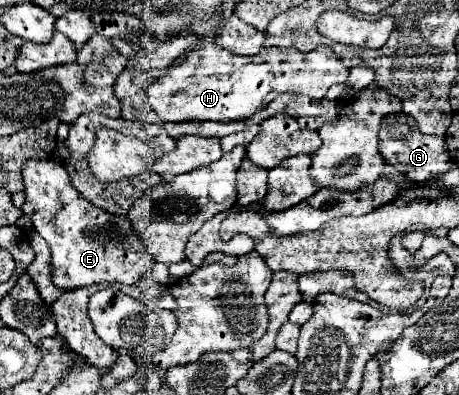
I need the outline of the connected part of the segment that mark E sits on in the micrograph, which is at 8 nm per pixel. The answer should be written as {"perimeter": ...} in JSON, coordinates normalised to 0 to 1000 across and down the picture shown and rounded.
{"perimeter":[[[61,403],[52,413],[52,468],[57,468],[57,514],[48,519],[52,544],[61,544],[74,565],[74,580],[100,605],[100,615],[113,630],[113,711],[122,727],[144,732],[144,727],[187,727],[222,711],[240,716],[270,716],[270,722],[292,722],[305,711],[327,676],[336,671],[331,646],[322,646],[322,625],[314,625],[314,605],[288,585],[288,565],[270,544],[244,544],[196,509],[187,509],[161,473],[157,458],[148,453],[139,418],[131,408],[113,403]]]}

